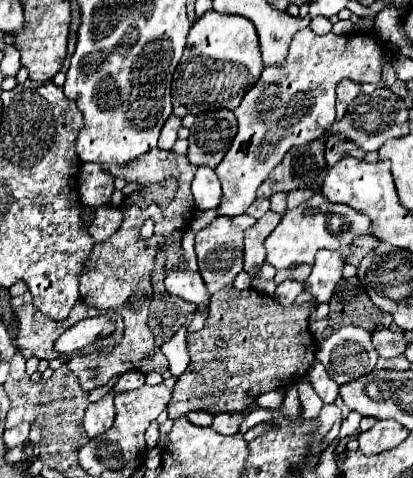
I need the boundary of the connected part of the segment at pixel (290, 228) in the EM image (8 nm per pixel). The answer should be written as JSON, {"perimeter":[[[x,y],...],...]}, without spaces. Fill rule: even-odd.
{"perimeter":[[[315,193],[311,199],[307,199],[303,205],[291,209],[285,213],[281,223],[273,229],[273,233],[265,241],[267,249],[267,263],[271,263],[275,269],[287,269],[295,267],[299,263],[313,265],[315,253],[319,249],[329,249],[341,253],[347,263],[355,251],[355,237],[371,235],[371,219],[349,205],[331,203],[323,197],[323,193]]]}

